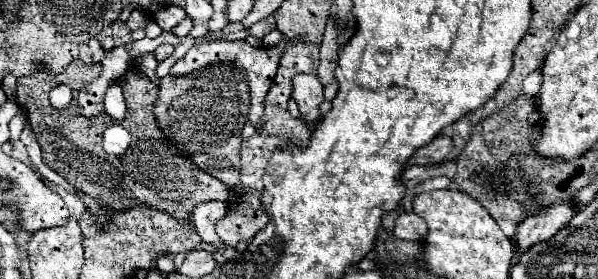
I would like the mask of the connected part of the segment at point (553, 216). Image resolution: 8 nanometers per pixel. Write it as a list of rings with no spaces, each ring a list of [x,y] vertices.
[[[564,202],[558,206],[548,206],[548,210],[542,210],[536,216],[528,216],[524,222],[518,224],[516,232],[510,236],[514,250],[522,254],[526,248],[532,248],[536,242],[546,242],[562,226],[566,226],[574,214],[576,210],[568,202]]]

